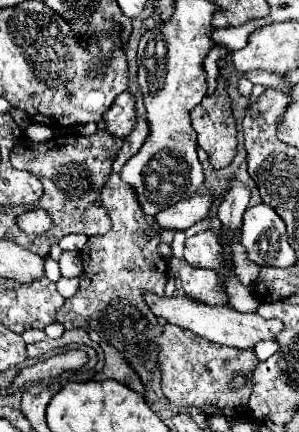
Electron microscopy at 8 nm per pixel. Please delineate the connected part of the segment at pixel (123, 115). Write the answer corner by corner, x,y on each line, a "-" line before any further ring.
122,93
116,97
116,101
110,105
110,109
104,113
104,123
106,123
106,131
110,135
116,135
116,137
126,137
132,127
134,127
134,117
136,117
136,111
134,111
134,99
130,97
130,93

